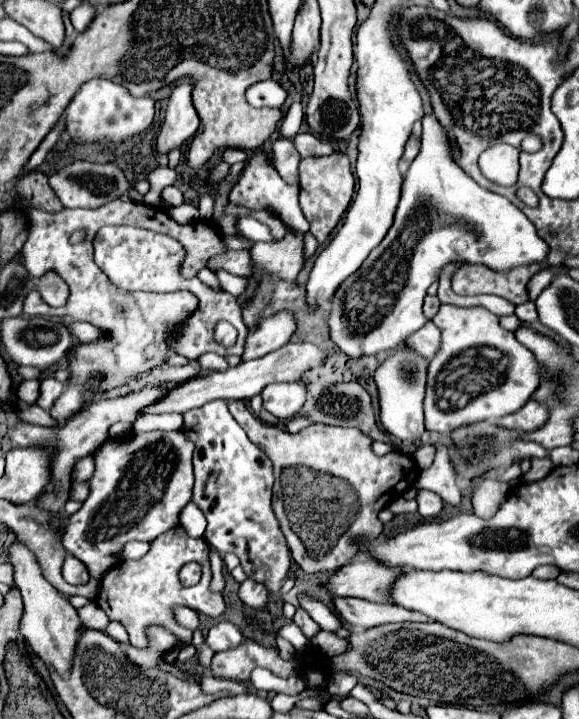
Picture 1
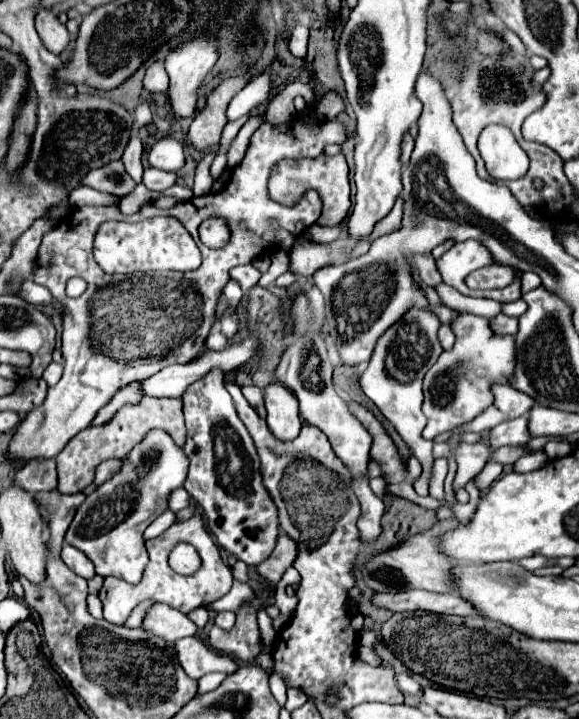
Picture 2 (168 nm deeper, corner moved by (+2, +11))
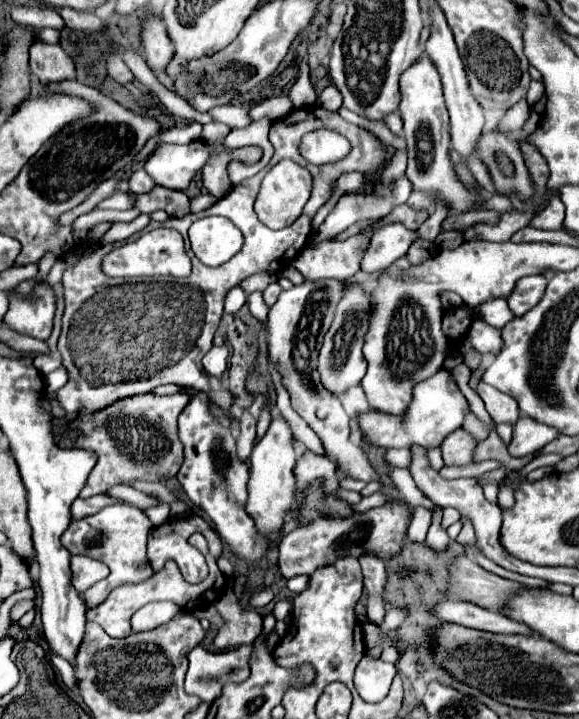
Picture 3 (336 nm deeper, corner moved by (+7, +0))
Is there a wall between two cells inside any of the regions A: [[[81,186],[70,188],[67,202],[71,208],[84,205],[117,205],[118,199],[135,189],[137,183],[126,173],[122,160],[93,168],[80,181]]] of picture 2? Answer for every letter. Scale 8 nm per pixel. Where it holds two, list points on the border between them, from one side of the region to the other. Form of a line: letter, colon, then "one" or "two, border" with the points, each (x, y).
A: two, border (81, 186), (90, 186), (96, 190), (113, 194), (118, 198)

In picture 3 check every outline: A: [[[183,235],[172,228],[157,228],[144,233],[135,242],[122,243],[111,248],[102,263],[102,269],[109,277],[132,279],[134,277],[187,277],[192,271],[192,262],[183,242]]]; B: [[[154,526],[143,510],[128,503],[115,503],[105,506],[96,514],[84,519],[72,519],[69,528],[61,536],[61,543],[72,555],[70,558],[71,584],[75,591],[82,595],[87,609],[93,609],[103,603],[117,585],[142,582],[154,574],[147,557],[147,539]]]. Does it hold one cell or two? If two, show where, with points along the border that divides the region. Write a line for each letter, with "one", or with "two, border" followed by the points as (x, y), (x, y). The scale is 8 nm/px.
A: one
B: two, border (72, 555), (88, 555), (101, 561), (109, 570), (107, 575), (93, 583), (82, 595)

